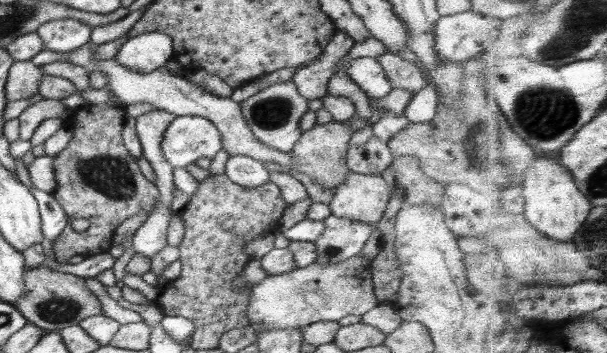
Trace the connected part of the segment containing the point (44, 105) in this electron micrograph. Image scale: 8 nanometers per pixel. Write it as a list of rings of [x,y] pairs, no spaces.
[[[42,99],[40,102],[28,105],[17,119],[20,140],[30,140],[40,122],[44,122],[45,119],[60,119],[63,111],[67,109],[66,105],[63,106],[62,99]]]

